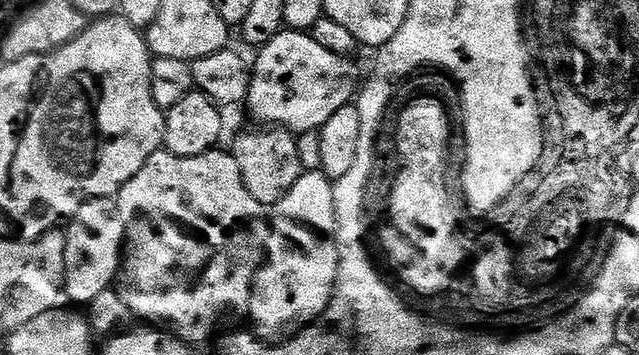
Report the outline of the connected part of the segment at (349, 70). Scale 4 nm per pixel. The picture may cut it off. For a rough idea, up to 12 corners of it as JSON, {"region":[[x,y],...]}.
{"region":[[281,30],[251,65],[264,126],[319,132],[358,92],[356,60]]}

